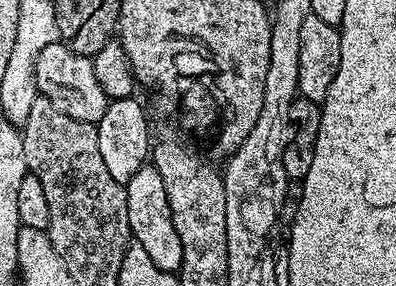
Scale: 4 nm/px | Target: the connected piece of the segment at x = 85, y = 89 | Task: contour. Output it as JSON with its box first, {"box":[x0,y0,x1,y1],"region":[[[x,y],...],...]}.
{"box":[28,38,109,121],"region":[[[54,38],[47,40],[42,47],[31,54],[28,75],[31,81],[31,89],[35,92],[36,97],[57,106],[57,110],[61,110],[61,114],[69,114],[69,118],[85,118],[86,120],[98,121],[109,103],[103,97],[101,90],[98,89],[97,81],[93,76],[91,61],[65,50],[65,46],[61,46],[59,41]]]}

